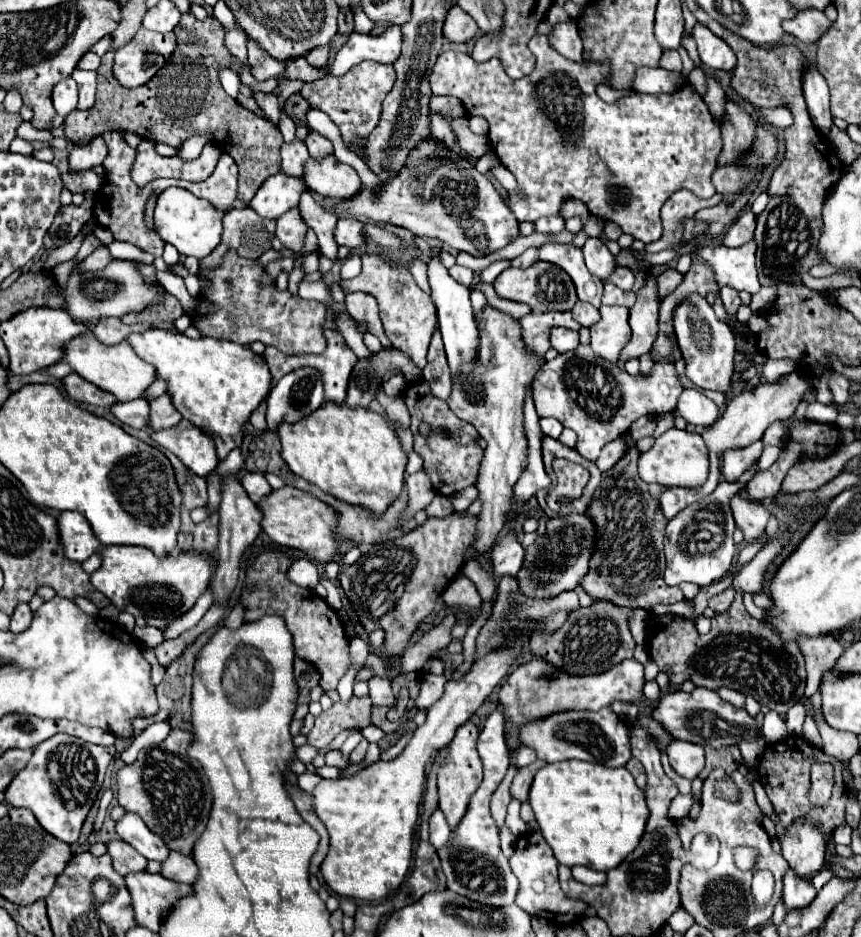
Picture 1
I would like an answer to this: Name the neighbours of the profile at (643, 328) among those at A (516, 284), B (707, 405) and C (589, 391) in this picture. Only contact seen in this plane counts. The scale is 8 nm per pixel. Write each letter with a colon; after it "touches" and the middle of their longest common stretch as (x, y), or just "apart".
A: apart
B: apart
C: touches (619, 366)

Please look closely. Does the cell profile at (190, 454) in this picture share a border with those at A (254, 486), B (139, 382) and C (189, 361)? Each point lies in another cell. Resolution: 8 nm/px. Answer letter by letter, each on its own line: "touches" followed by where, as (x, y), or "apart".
A: apart
B: apart
C: touches (205, 435)

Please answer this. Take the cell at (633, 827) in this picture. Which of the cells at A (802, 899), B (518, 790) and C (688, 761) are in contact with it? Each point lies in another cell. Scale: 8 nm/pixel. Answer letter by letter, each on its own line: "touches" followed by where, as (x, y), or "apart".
A: apart
B: touches (532, 781)
C: apart

